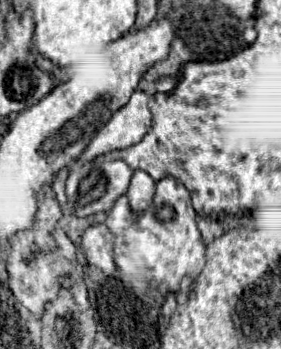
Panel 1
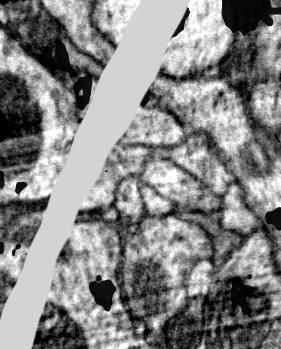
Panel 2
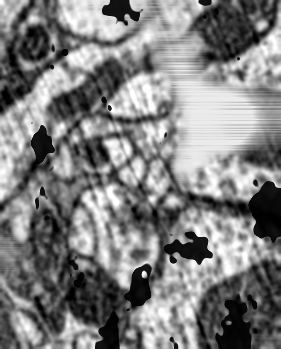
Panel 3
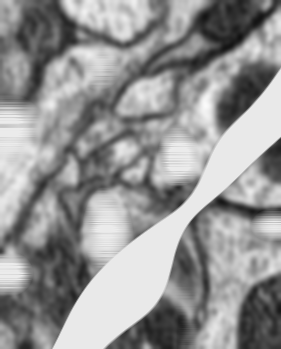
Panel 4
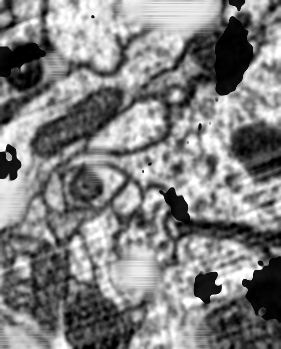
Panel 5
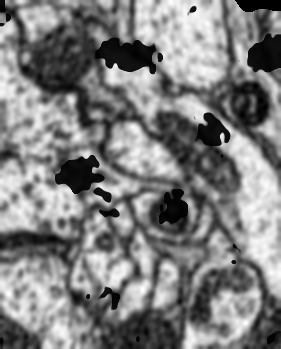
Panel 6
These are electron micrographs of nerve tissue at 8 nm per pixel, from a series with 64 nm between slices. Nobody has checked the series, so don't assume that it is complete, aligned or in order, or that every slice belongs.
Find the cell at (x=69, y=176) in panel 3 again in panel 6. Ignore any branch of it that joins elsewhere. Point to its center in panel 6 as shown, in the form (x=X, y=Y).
(x=206, y=218)

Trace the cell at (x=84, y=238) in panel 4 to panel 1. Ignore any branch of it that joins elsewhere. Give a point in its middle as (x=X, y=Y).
(x=97, y=242)

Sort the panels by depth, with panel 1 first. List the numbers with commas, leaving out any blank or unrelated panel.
1, 6, 5, 3, 4, 2

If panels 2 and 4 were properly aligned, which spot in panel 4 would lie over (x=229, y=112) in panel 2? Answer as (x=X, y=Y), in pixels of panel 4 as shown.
(x=63, y=84)

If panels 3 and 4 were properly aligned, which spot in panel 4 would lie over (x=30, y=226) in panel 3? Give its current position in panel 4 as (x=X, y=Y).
(x=48, y=232)

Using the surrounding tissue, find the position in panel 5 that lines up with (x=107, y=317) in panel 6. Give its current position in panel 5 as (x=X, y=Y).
(x=131, y=296)

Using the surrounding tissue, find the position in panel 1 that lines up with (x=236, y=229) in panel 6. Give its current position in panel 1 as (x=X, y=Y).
(x=35, y=197)

